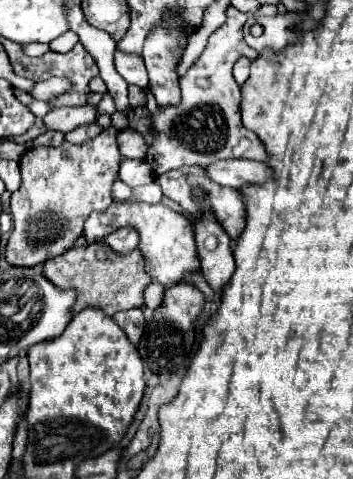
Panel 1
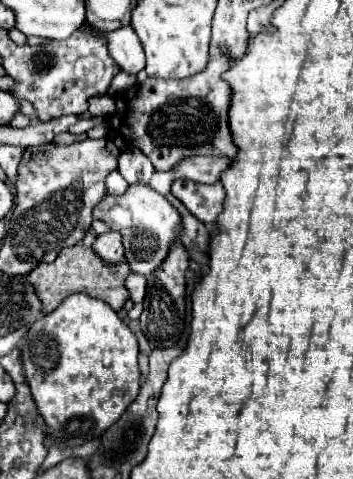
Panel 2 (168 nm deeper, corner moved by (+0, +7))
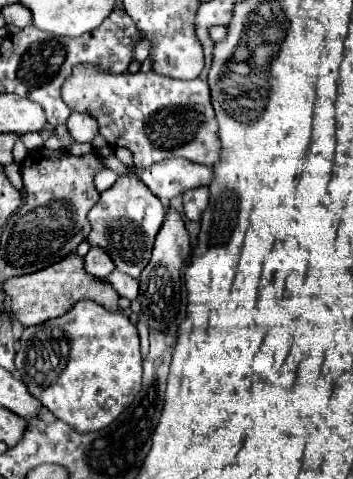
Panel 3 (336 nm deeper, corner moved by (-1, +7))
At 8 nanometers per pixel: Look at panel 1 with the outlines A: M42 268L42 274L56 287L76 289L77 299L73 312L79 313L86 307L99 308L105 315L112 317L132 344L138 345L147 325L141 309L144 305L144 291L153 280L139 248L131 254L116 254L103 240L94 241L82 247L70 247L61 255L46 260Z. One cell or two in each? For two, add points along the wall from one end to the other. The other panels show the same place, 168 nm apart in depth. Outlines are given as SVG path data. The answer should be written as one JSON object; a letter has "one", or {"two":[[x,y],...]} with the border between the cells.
{"A":{"two":[[140,308],[132,307],[120,310],[112,317]]}}

